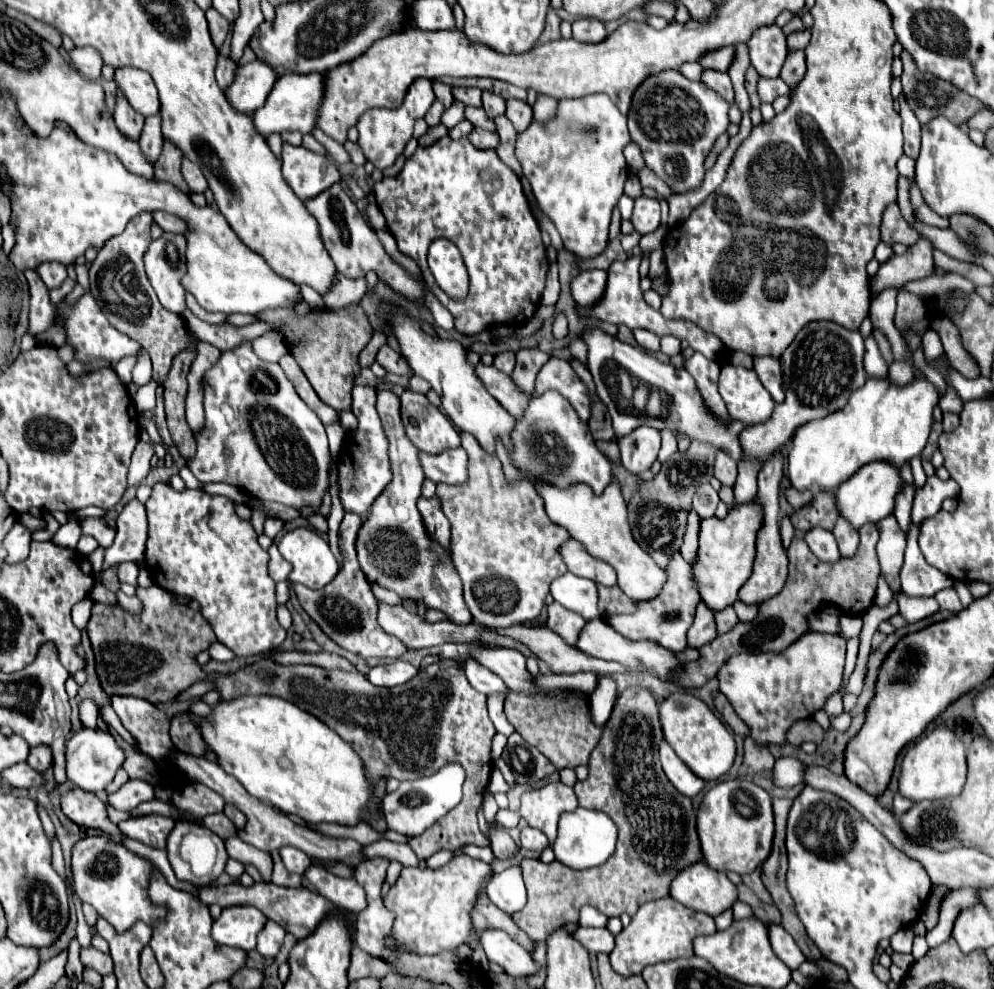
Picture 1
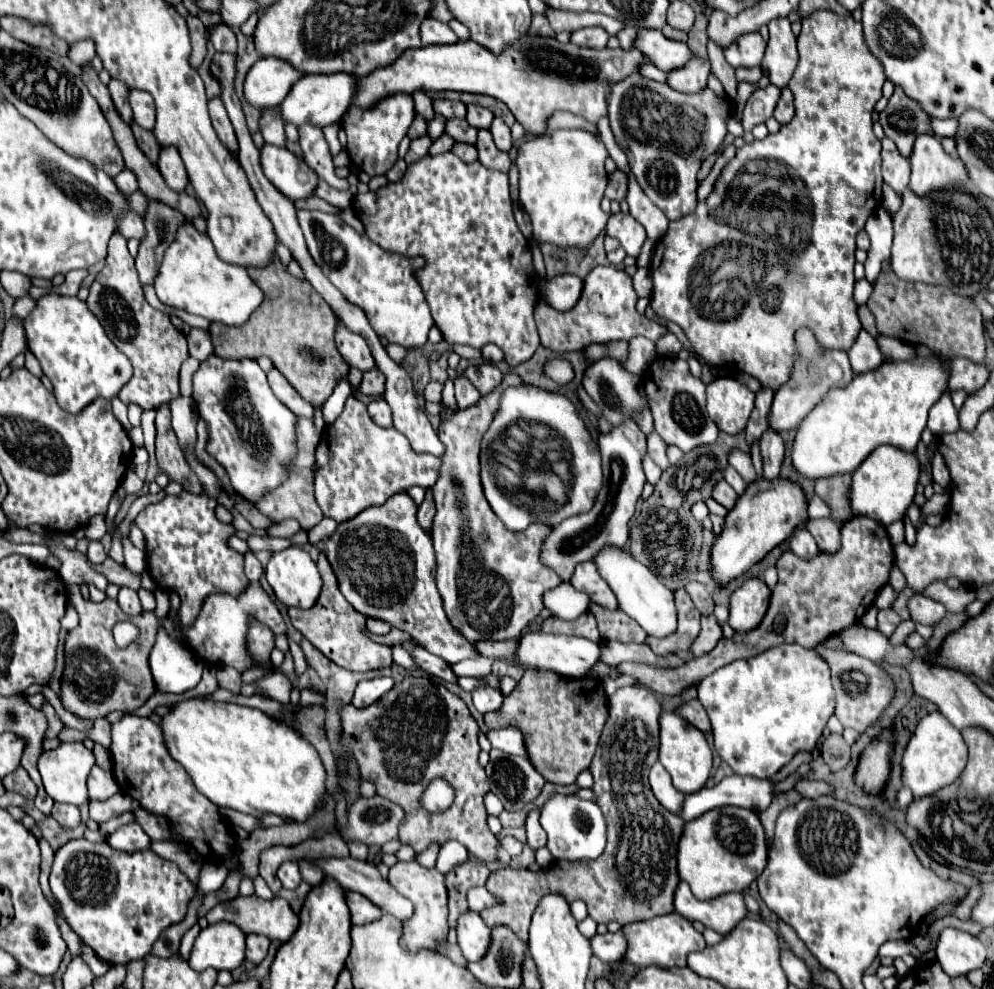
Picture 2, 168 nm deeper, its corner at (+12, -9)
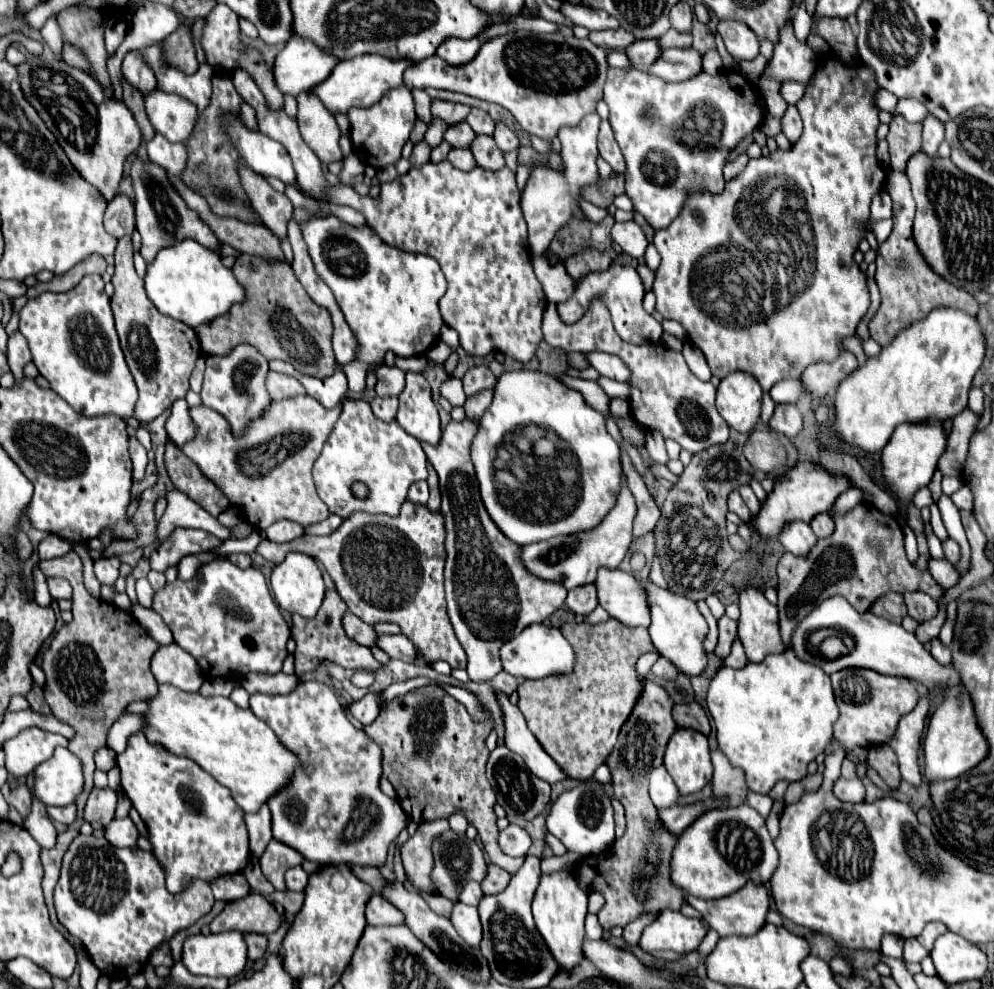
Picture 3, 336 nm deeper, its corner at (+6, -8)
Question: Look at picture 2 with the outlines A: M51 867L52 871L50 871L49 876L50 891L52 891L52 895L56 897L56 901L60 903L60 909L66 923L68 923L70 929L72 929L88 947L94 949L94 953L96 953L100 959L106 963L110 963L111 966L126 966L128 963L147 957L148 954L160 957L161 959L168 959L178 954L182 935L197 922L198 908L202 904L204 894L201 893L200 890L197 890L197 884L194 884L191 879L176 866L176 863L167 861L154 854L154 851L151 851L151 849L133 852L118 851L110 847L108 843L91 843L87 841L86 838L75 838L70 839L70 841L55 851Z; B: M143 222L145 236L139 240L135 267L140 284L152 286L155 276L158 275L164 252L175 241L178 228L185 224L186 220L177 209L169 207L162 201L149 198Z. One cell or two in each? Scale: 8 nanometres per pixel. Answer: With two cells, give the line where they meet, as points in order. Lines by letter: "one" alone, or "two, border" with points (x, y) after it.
A: two, border (197, 890), (188, 904), (185, 917), (168, 926), (157, 937), (151, 945), (150, 953)
B: one

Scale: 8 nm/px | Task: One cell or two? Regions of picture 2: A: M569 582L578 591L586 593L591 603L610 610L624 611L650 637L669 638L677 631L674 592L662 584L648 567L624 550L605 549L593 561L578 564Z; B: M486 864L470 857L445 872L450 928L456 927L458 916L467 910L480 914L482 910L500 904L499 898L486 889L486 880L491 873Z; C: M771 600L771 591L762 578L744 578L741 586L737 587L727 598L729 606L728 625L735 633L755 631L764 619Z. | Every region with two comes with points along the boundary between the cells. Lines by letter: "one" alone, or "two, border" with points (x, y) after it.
A: two, border (593, 561), (597, 572), (613, 592), (619, 608)
B: two, border (484, 886), (475, 885), (467, 891), (466, 906), (469, 909)
C: one

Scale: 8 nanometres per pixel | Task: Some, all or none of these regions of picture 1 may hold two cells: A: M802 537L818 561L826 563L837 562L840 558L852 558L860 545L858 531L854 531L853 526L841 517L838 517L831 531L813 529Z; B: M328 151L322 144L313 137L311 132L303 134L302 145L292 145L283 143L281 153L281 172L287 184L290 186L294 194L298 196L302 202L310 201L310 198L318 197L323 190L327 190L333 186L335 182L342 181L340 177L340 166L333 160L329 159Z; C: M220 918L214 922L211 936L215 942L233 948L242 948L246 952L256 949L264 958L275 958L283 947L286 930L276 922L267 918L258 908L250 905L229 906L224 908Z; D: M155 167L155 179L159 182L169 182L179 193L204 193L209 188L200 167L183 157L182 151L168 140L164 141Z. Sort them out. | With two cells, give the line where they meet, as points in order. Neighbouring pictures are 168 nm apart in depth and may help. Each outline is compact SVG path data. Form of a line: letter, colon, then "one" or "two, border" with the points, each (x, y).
A: two, border (831, 530), (836, 544), (841, 557)
B: two, border (301, 145), (314, 151), (327, 156)
C: two, border (268, 918), (257, 936), (256, 948)
D: two, border (183, 157), (180, 171), (191, 192)

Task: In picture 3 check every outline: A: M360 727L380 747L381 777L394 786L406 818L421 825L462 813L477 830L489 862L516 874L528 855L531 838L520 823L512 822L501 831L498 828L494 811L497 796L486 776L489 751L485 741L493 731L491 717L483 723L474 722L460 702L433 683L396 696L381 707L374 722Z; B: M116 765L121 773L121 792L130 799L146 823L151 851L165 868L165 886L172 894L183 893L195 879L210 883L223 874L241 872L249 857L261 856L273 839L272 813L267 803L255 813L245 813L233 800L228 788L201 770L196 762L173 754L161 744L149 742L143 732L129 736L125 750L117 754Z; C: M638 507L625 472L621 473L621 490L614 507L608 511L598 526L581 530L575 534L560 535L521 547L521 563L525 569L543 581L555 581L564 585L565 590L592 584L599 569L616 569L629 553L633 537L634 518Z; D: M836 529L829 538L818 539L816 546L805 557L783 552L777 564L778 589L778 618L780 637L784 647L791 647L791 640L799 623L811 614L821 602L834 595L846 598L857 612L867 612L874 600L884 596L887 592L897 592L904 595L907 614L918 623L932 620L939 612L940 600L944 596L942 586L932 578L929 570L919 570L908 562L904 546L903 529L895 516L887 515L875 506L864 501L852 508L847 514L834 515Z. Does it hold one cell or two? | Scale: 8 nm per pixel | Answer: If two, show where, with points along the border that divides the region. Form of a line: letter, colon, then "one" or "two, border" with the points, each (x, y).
A: two, border (500, 831), (497, 839), (499, 847), (509, 856), (524, 857)
B: two, border (244, 812), (243, 822), (248, 834), (248, 847), (252, 855)
C: one
D: two, border (903, 594), (909, 591), (923, 591), (938, 601)

